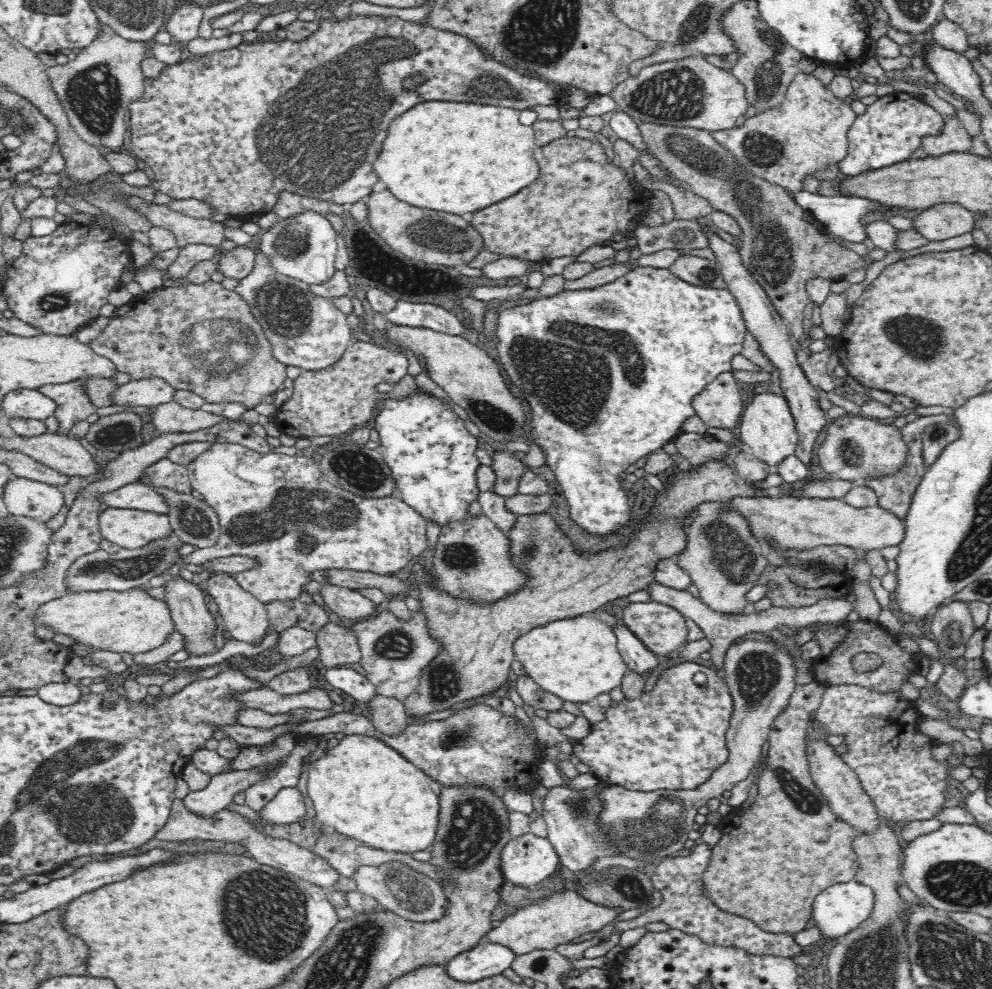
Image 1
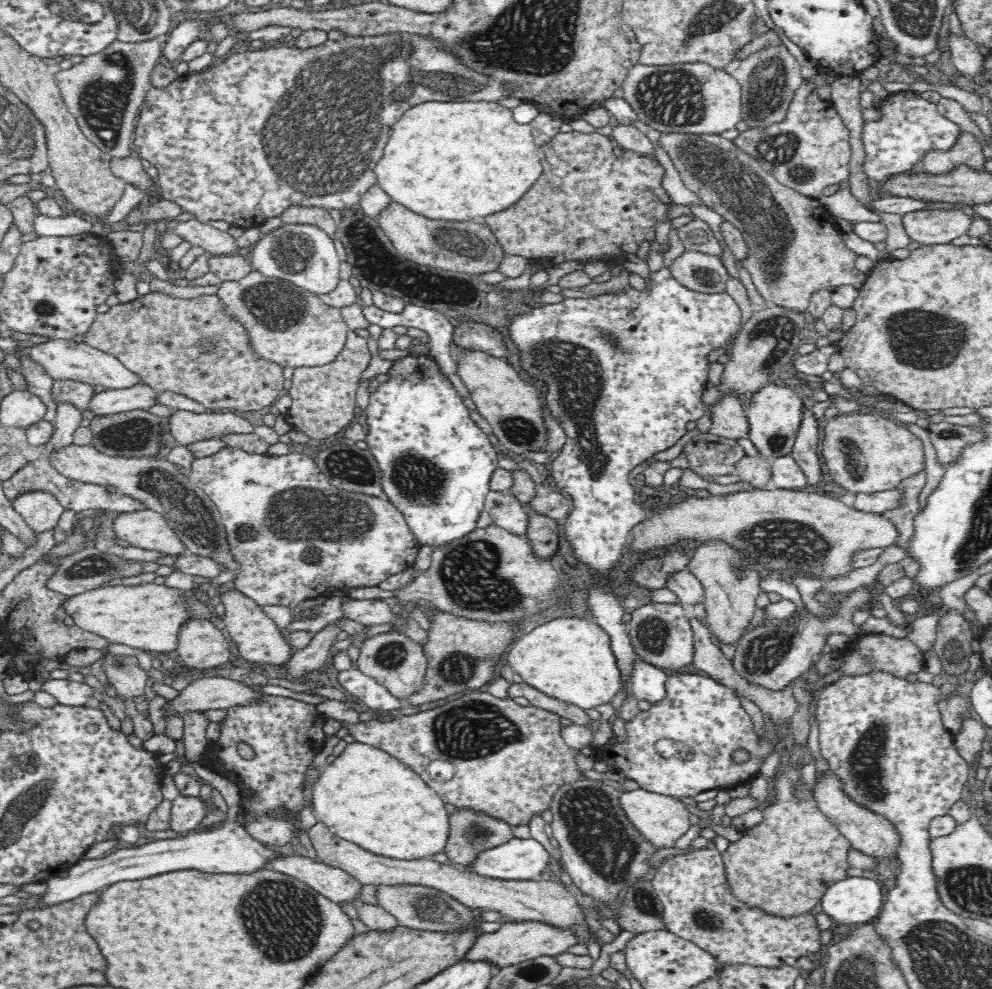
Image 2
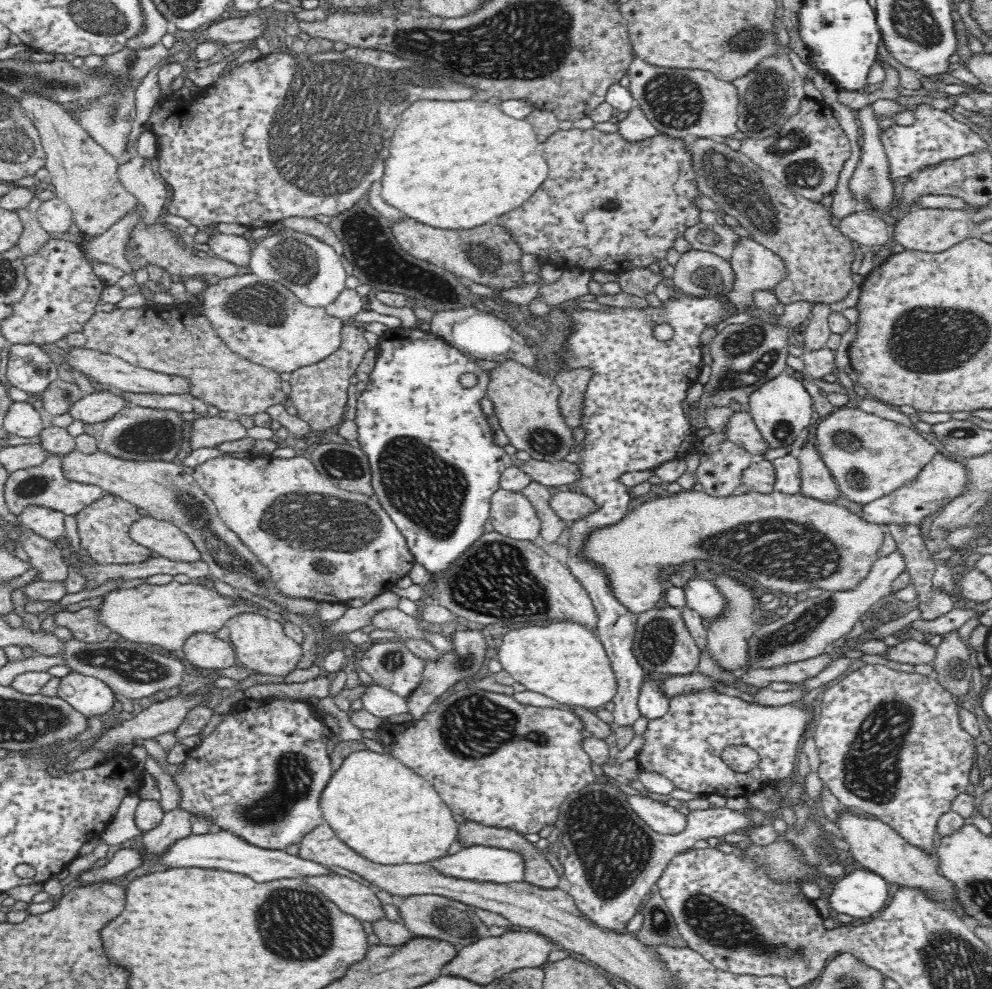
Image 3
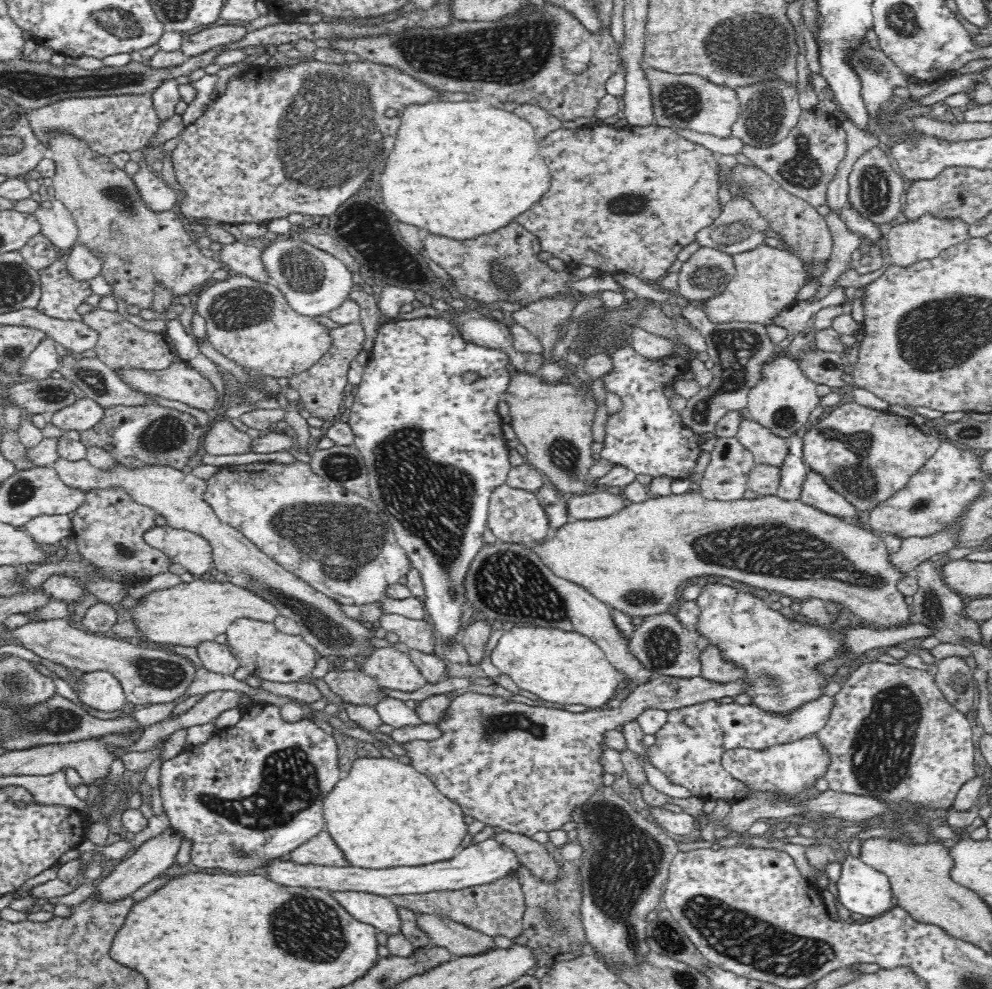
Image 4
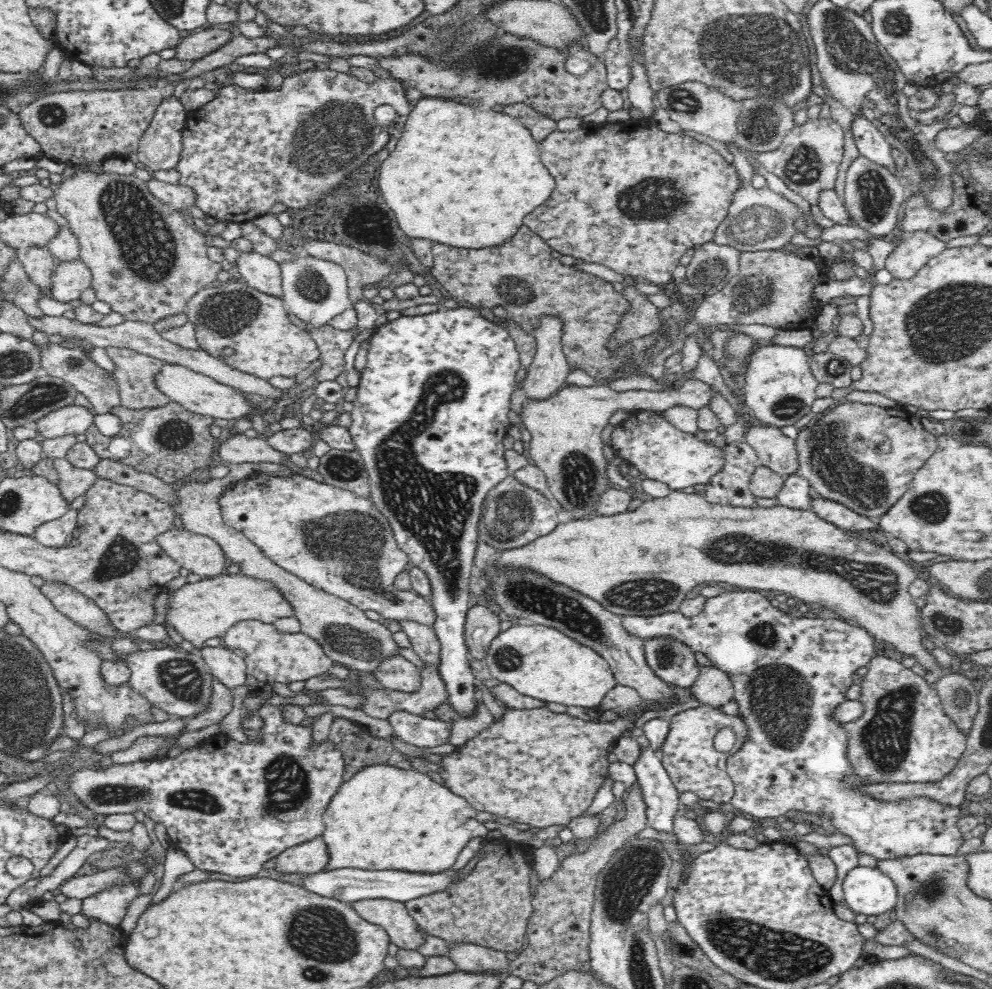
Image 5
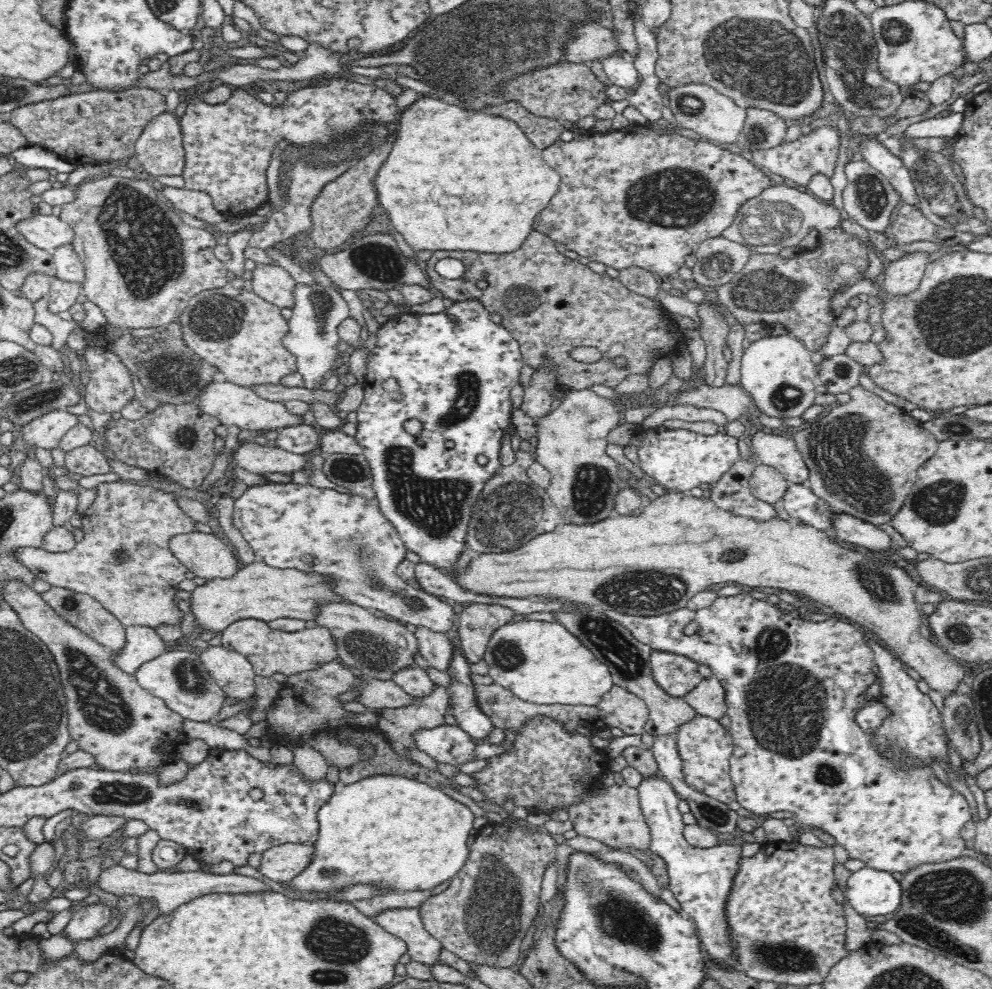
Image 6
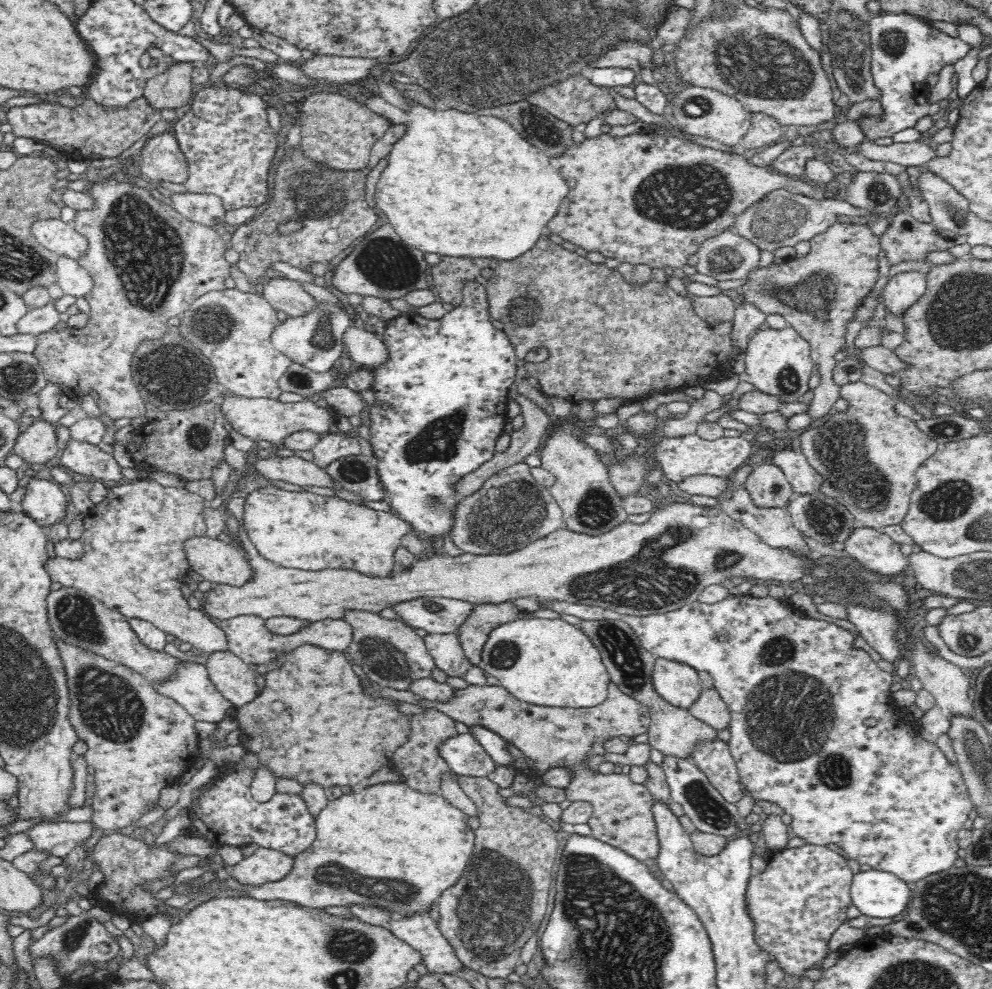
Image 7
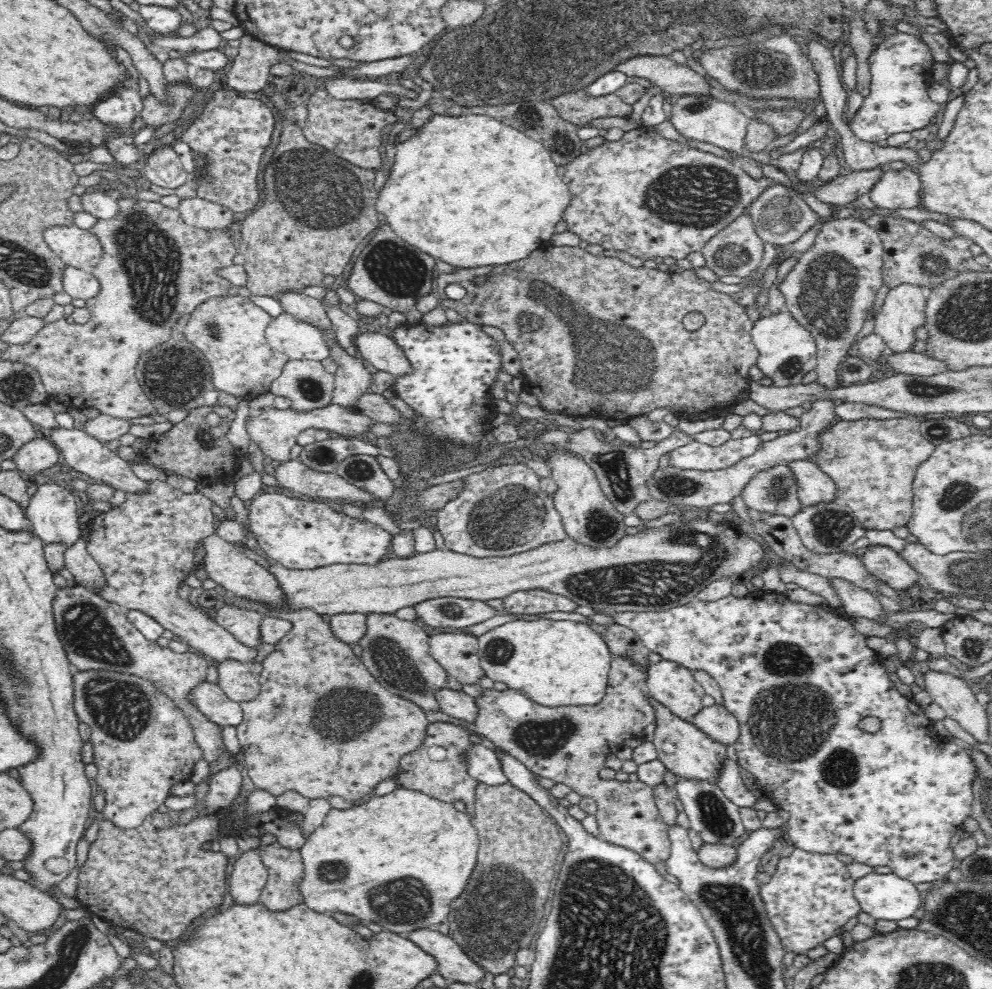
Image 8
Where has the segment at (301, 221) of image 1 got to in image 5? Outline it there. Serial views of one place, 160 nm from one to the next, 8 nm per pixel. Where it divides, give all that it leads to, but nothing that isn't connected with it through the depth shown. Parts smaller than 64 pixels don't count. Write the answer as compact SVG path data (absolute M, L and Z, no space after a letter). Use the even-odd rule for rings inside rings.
M300 250L291 251L294 253L294 258L280 263L284 292L282 300L286 309L295 314L298 320L304 322L306 326L304 331L312 333L314 329L329 326L338 314L353 308L353 302L348 293L347 274L341 266L333 262L312 258Z

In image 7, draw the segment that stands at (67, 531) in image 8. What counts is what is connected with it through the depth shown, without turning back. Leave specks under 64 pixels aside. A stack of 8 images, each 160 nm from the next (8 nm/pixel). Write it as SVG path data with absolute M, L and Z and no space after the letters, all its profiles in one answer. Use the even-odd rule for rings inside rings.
M33 476L26 486L19 510L34 519L44 528L52 528L65 522L68 498L61 495L58 486L47 479Z

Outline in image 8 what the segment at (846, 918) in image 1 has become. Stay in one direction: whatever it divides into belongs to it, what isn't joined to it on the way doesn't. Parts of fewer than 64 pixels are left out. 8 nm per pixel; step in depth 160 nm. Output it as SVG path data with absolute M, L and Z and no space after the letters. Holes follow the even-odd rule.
M869 873L855 881L854 894L861 910L872 915L875 920L904 920L923 908L922 894L916 883L910 879L900 878L896 873Z

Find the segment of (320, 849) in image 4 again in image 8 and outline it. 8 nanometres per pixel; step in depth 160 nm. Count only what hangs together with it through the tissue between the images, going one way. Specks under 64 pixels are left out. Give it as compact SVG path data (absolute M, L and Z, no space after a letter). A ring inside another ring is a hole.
M255 850L246 851L233 865L228 892L234 904L250 906L261 903L261 892L267 879L267 868Z

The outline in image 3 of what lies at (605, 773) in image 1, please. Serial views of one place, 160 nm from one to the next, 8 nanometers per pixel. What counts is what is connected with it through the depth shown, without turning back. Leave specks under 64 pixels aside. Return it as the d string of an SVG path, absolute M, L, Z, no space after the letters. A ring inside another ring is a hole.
M705 691L694 695L674 698L669 709L658 720L650 720L643 734L644 745L636 759L643 771L657 772L668 778L676 788L694 794L720 795L727 798L749 797L763 787L770 787L772 780L782 780L796 772L800 740L806 736L808 728L816 720L818 706L806 700L796 700L784 706L762 706L740 700L738 696ZM744 745L753 749L761 759L760 765L750 773L738 774L722 761L721 754L727 746Z

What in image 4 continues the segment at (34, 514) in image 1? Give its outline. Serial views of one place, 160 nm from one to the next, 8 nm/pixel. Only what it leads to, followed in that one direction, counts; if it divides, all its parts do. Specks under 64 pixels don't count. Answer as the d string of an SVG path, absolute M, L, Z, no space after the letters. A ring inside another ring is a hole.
M67 514L40 516L25 525L27 533L40 544L56 544L73 535L73 518Z

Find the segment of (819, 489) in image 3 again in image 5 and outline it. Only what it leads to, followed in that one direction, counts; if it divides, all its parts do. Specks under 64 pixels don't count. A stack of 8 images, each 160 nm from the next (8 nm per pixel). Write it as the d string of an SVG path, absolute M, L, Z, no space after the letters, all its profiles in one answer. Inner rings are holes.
M814 494L811 498L811 509L820 518L844 532L876 532L881 529L878 520L856 514L837 502L821 500Z

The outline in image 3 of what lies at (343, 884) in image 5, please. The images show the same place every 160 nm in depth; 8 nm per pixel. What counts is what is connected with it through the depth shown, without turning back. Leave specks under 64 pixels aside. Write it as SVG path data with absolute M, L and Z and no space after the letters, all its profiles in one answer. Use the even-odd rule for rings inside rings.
M225 830L190 834L182 840L176 840L174 846L170 846L170 850L166 850L162 858L158 858L158 862L167 868L198 867L245 874L261 883L292 878L334 876L335 874L328 866L300 858L298 855L290 855L285 850L266 850L252 846ZM482 843L464 846L455 854L446 855L432 862L429 868L443 876L462 881L493 882L498 885L524 881L524 861L517 852L504 850L502 847L484 846Z

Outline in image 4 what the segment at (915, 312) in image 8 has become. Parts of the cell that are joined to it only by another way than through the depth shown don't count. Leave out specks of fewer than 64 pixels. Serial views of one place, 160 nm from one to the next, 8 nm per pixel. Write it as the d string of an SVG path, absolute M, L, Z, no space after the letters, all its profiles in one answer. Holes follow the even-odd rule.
M932 215L921 217L917 222L902 222L896 226L885 229L882 243L885 246L885 253L890 261L889 266L908 268L916 262L936 258L943 250L970 238L968 225L962 221L944 221L934 219Z

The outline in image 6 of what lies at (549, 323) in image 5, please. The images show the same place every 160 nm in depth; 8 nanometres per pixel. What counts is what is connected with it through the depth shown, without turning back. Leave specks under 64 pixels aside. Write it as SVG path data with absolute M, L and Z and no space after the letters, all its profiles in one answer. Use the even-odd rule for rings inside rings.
M538 368L534 371L529 386L525 388L520 410L535 424L551 412L553 398L550 392L558 390L554 377L553 368Z

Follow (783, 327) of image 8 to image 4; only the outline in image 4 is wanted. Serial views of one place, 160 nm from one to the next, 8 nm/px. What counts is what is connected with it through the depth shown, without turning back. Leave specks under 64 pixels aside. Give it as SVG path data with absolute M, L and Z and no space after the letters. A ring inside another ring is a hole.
M787 352L776 353L759 368L759 381L749 390L747 407L752 419L772 429L775 435L788 439L794 432L802 433L809 427L810 413L821 400L816 385L800 369L794 356Z

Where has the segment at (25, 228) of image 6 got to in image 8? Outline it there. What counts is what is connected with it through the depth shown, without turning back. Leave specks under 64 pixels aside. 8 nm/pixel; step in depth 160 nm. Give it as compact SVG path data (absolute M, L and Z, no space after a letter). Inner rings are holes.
M54 226L46 229L44 238L67 266L92 271L102 262L102 241L90 229Z

